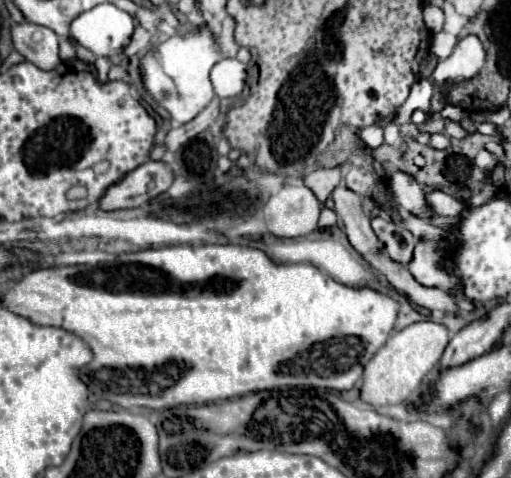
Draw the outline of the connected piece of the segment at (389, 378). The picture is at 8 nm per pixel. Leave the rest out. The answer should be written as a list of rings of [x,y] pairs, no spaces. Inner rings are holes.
[[[418,321],[396,331],[364,367],[364,383],[360,389],[362,401],[372,405],[398,405],[408,399],[426,375],[438,367],[448,341],[448,327],[434,321]]]

